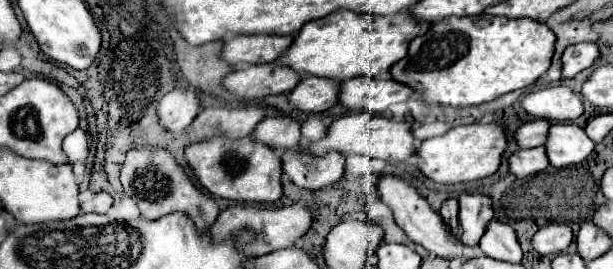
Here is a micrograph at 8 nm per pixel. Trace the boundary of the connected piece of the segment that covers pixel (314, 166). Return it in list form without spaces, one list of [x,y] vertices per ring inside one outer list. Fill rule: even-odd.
[[[287,151],[283,155],[283,173],[291,183],[303,189],[323,189],[341,181],[345,169],[345,155],[327,153],[327,157],[311,157],[301,151]]]

